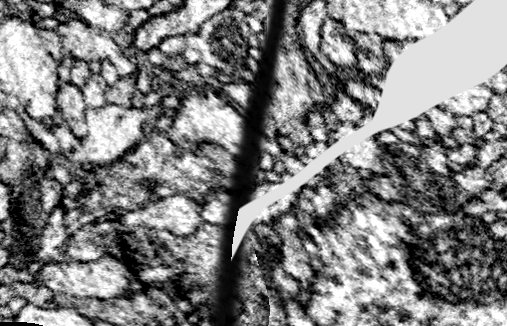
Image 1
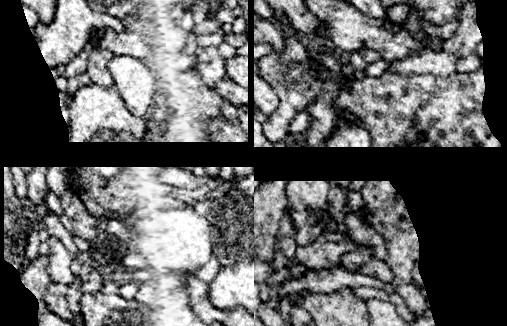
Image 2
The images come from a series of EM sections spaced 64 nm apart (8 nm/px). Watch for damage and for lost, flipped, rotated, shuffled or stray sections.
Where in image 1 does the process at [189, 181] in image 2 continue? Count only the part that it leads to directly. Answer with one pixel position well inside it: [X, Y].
[71, 102]

